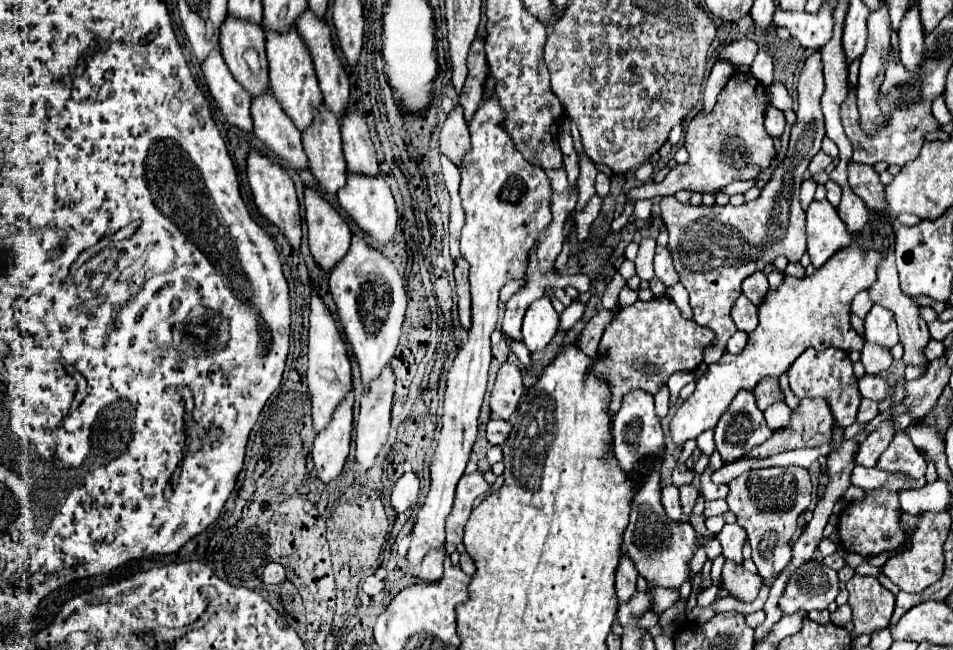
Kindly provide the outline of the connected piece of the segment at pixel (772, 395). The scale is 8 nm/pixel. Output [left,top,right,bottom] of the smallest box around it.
[753,376,783,410]

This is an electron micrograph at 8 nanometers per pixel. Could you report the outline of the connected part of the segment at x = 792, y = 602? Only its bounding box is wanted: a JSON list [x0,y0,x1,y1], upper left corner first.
[779,560,839,614]

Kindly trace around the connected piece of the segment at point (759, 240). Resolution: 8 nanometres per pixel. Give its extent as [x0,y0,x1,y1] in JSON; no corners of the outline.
[661,52,825,364]

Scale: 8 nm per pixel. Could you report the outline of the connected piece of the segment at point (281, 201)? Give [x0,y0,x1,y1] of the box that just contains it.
[247,150,301,250]

